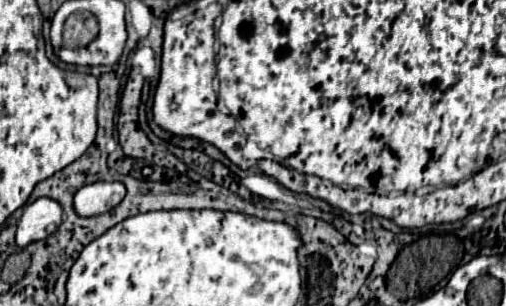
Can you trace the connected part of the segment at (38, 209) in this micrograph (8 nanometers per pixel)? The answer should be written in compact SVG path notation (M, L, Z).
M40 197L24 207L24 213L18 221L16 243L26 247L34 241L46 239L62 223L62 205L50 197Z

